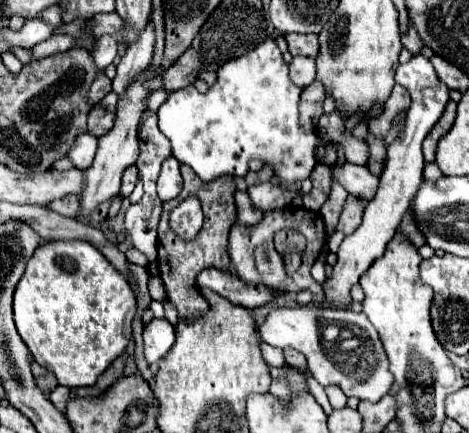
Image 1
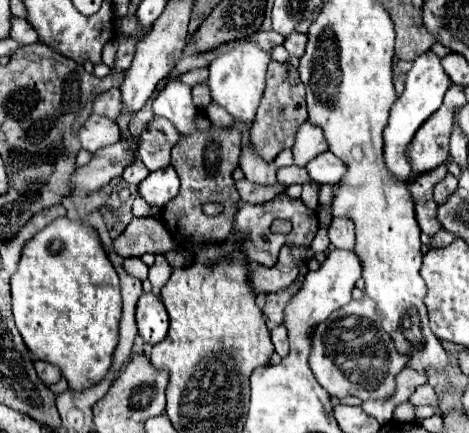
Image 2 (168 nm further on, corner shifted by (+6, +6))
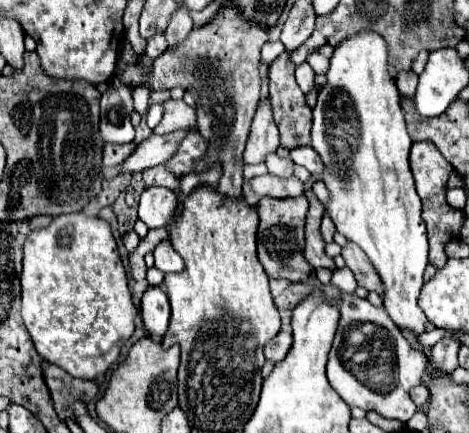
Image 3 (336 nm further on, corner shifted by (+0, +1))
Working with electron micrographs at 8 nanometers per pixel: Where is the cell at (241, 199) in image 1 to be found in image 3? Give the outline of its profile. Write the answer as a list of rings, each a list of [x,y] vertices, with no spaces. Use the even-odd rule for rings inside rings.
[[[266,173],[266,175],[260,175],[260,177],[254,177],[250,181],[250,187],[254,189],[254,193],[258,193],[260,197],[268,195],[268,197],[278,197],[278,199],[284,199],[284,197],[298,197],[304,193],[304,183],[298,181],[298,177],[276,177],[272,173]]]

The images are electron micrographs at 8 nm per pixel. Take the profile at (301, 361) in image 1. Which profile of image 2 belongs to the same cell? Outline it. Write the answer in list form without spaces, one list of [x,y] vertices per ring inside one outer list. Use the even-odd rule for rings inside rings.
[[[276,326],[270,330],[270,338],[272,338],[272,344],[276,348],[276,354],[280,358],[288,356],[288,332],[286,332],[286,326]]]

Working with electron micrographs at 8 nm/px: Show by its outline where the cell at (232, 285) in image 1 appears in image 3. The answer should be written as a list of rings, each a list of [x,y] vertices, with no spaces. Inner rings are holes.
[[[306,189],[304,195],[308,197],[308,203],[310,203],[308,217],[306,217],[306,249],[304,249],[304,255],[312,267],[316,267],[316,269],[326,267],[326,269],[334,271],[336,265],[326,255],[326,251],[324,251],[326,241],[320,235],[320,219],[324,215],[324,205],[318,201],[318,197],[312,189]]]

